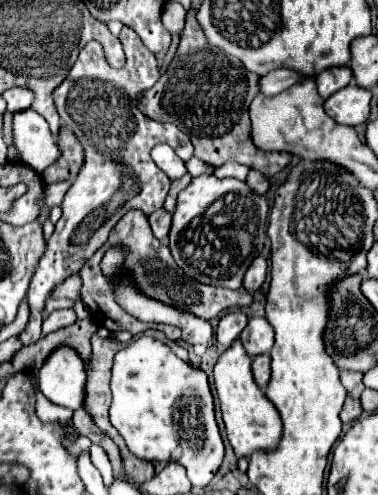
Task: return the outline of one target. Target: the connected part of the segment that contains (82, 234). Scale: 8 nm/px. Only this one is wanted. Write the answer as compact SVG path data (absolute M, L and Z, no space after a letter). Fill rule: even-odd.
M124 26L119 39L126 53L126 65L122 69L112 69L104 59L102 45L98 41L90 41L80 51L62 85L52 91L60 119L84 145L86 161L62 201L64 213L54 225L54 233L48 239L44 257L40 257L36 273L30 281L28 303L32 315L26 329L18 337L24 345L36 343L40 339L42 309L50 291L68 275L80 271L84 261L108 241L110 231L120 221L120 217L124 217L124 213L130 209L140 209L146 215L152 215L164 205L170 179L152 161L152 147L156 143L172 145L172 141L190 141L176 125L152 121L134 107L136 95L144 89L150 89L158 81L160 71L154 53L142 45L140 37L132 29ZM106 85L112 85L108 93ZM124 181L132 183L124 185Z

